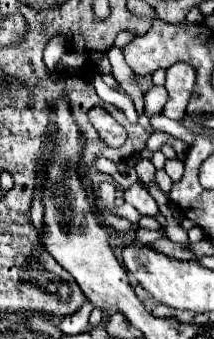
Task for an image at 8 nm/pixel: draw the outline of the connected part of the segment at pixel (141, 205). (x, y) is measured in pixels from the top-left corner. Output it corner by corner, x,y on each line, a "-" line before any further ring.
135,183
131,185
129,189
123,191
123,197
127,203
131,203
141,215
149,215
149,217
157,217
159,215
159,209
157,209
157,203
155,199
149,195
149,191
141,185
141,183

